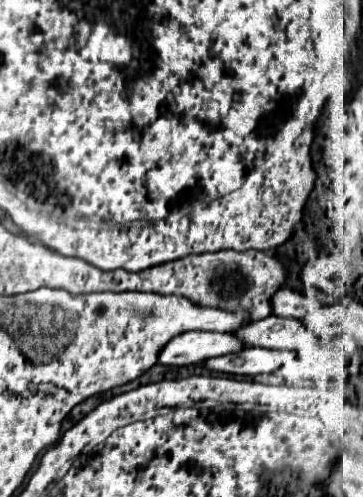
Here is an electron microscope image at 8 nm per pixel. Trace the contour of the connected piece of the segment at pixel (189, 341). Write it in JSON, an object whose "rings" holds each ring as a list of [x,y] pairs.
{"rings":[[[187,331],[177,335],[167,343],[163,355],[159,355],[161,365],[195,365],[211,357],[221,357],[229,353],[239,353],[245,349],[245,343],[235,335],[223,333],[205,333],[205,331]]]}

